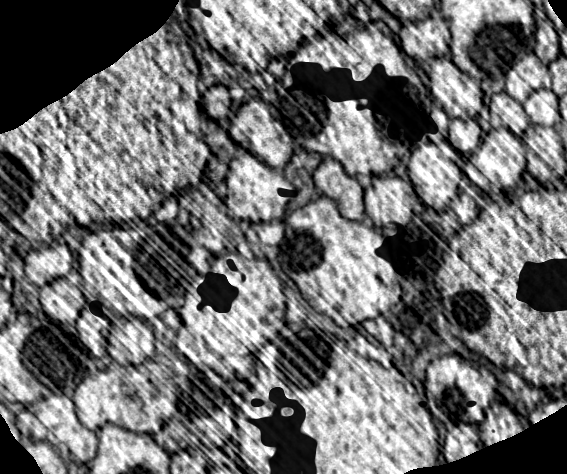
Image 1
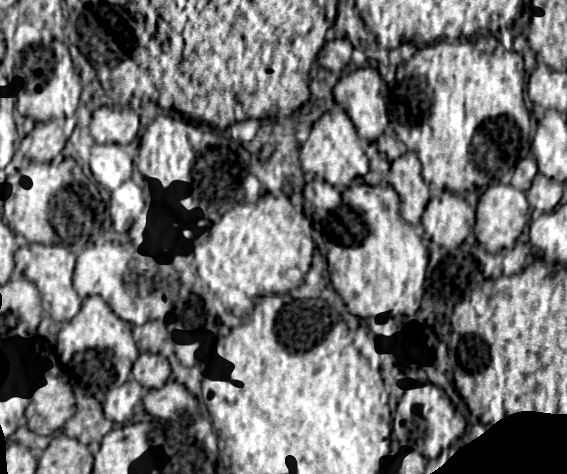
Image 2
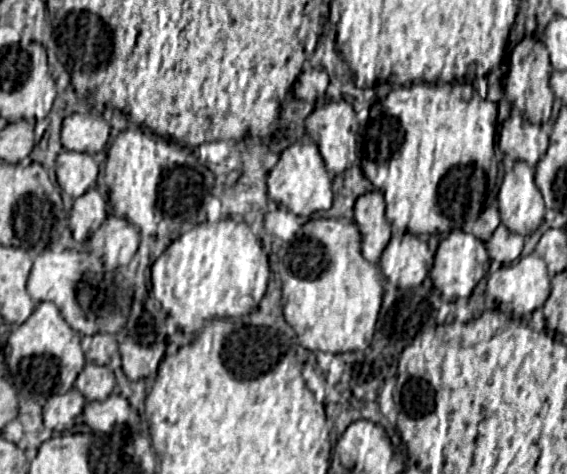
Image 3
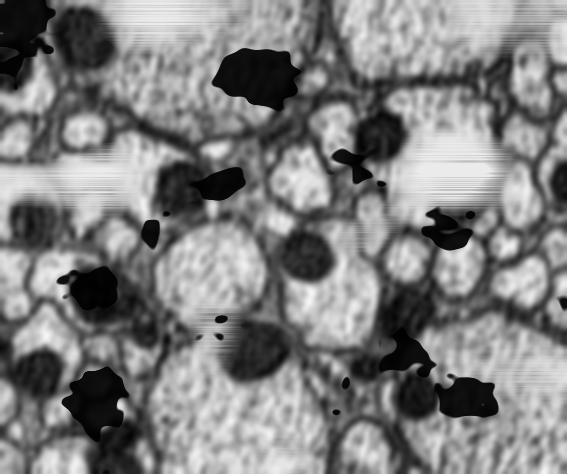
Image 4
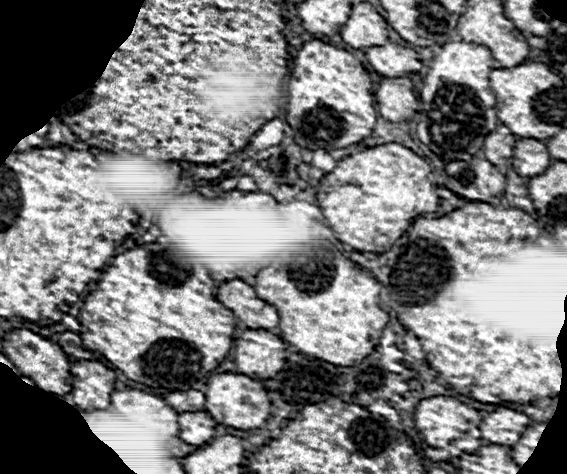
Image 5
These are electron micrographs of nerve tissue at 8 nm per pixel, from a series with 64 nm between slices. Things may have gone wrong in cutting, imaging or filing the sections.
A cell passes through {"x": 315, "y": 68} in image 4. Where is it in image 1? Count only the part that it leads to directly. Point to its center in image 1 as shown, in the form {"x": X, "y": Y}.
{"x": 215, "y": 104}

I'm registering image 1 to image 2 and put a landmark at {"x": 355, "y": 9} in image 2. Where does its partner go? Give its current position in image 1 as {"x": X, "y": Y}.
{"x": 212, "y": 52}

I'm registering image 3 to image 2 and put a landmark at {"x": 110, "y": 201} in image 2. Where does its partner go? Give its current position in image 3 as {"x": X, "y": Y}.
{"x": 72, "y": 210}

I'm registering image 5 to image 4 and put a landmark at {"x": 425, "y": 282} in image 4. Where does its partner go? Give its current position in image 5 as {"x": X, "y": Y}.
{"x": 271, "y": 383}

